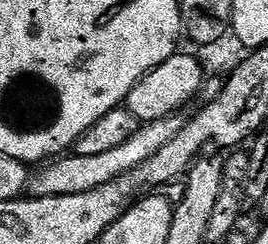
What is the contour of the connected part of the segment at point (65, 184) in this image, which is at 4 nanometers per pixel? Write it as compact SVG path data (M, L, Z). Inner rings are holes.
M171 115L161 120L151 121L140 125L139 130L121 148L113 148L109 152L100 152L98 156L81 156L71 152L60 157L54 164L44 165L30 175L26 193L32 198L52 198L53 196L77 196L85 192L93 192L93 188L101 188L113 180L117 180L122 174L127 174L133 168L145 164L150 156L158 149L169 144L181 132L186 119L182 115Z

